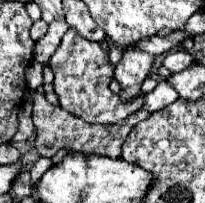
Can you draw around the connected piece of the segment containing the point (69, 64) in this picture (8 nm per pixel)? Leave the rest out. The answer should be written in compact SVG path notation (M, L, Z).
M67 30L57 52L51 56L49 66L55 74L55 94L59 96L61 108L87 120L87 122L119 122L143 106L143 98L137 96L131 104L123 104L117 94L109 90L109 78L113 76L113 66L97 42L83 40L75 30Z

